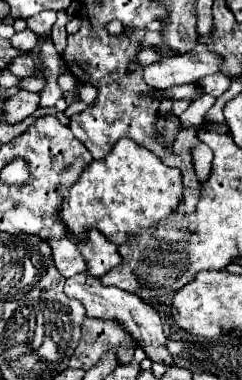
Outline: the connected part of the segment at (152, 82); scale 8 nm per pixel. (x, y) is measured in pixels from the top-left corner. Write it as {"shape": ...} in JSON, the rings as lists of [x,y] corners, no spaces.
{"shape":[[[198,44],[190,54],[160,58],[158,62],[144,68],[144,80],[154,90],[166,90],[180,84],[196,82],[208,74],[218,72],[222,60],[204,44]]]}

